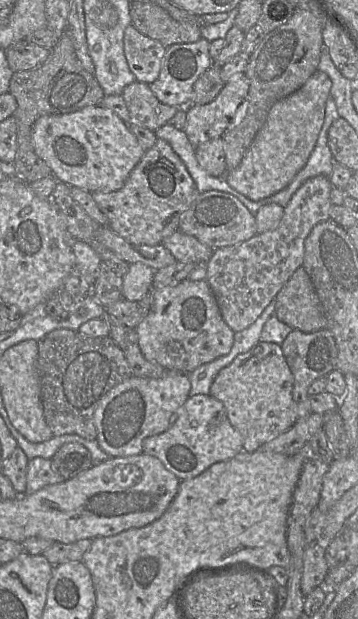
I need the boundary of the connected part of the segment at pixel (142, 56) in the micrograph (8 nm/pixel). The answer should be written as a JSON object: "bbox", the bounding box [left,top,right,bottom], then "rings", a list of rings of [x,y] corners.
{"bbox":[124,24,166,84],"rings":[[[133,24],[124,31],[124,54],[136,81],[151,84],[159,76],[166,48],[140,33]]]}

